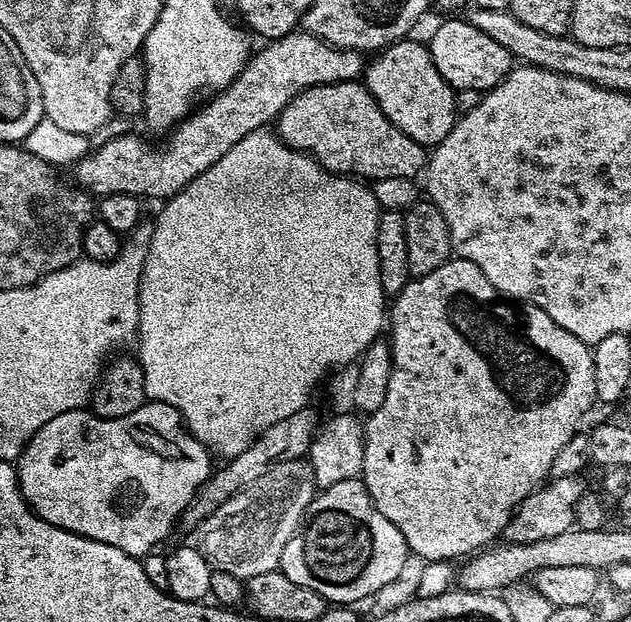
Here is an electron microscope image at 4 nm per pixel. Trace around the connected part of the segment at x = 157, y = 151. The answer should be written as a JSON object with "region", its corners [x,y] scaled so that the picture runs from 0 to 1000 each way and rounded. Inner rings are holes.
{"region":[[[482,48],[456,51],[448,61],[425,66],[414,76],[420,77],[409,84],[406,79],[396,88],[366,138],[342,150],[326,174],[314,172],[295,186],[263,217],[268,220],[257,232],[235,232],[223,219],[185,219],[155,238],[152,233],[119,264],[120,301],[133,302],[149,318],[170,312],[208,312],[231,323],[260,325],[315,286],[322,273],[341,267],[372,228],[431,201],[439,185],[480,143],[566,129],[582,108],[574,85],[526,77]]]}

